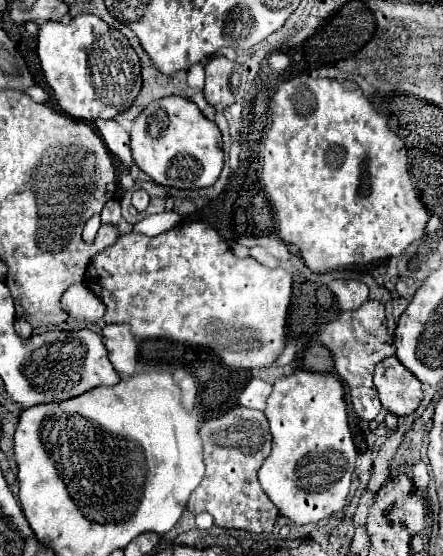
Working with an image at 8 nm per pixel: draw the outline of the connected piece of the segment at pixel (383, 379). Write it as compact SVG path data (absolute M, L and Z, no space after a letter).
M390 356L376 366L374 386L382 406L396 416L412 414L422 400L422 384L396 360L396 356Z

